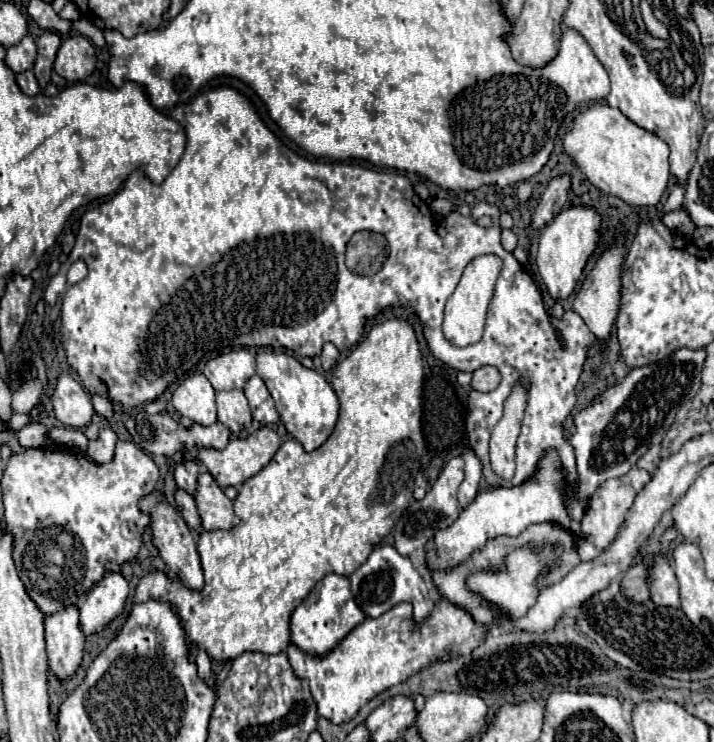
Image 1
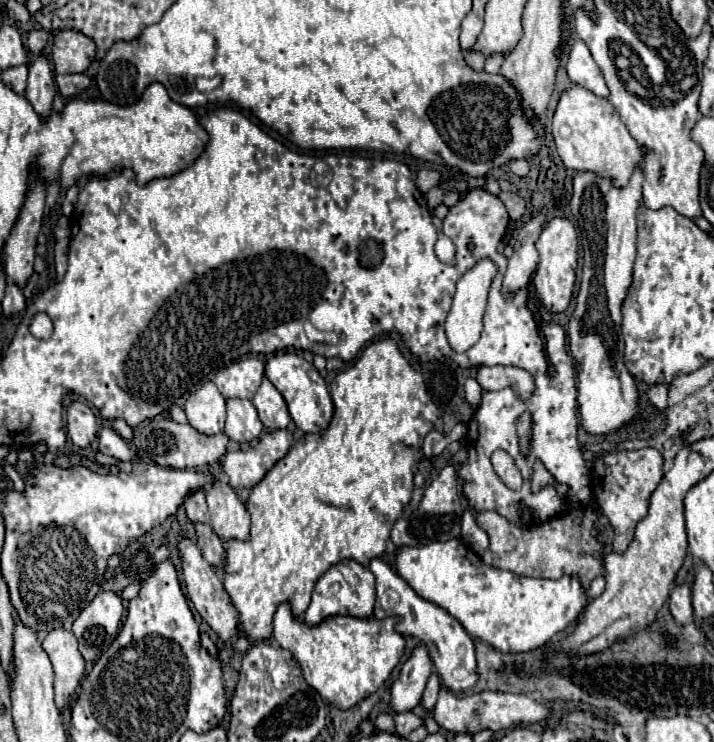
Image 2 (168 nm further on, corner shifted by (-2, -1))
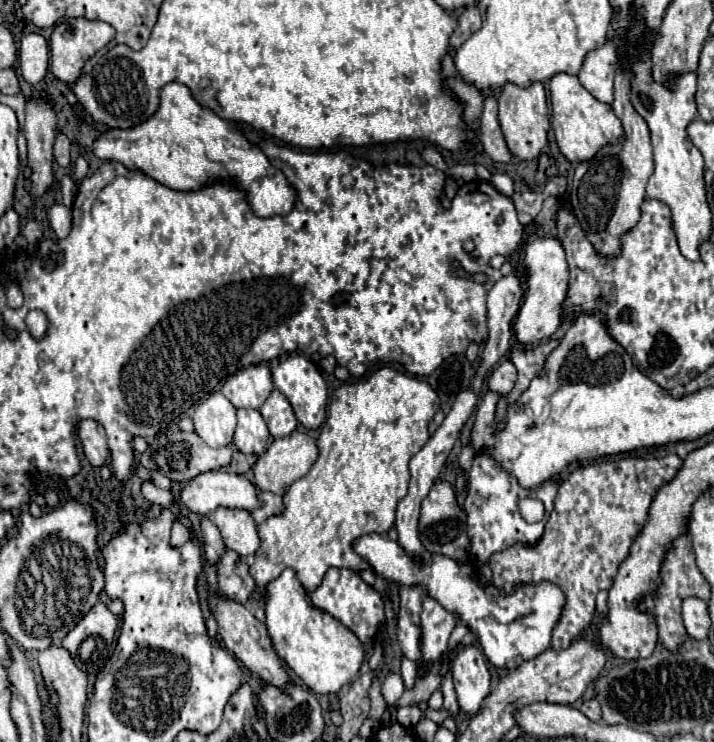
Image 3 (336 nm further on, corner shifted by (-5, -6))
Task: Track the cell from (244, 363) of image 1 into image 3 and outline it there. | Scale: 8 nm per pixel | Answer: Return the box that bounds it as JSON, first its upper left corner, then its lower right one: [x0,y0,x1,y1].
[223,365,273,409]

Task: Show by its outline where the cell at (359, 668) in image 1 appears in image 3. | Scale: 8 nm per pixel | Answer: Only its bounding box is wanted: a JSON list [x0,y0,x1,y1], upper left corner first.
[263,569,365,695]

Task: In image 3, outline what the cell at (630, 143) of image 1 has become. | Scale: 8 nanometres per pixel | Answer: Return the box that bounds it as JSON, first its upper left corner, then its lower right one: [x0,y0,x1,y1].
[549,73,623,163]

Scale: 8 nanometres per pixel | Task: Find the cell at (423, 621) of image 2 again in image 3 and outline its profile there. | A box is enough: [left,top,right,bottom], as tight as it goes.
[451,645,491,717]

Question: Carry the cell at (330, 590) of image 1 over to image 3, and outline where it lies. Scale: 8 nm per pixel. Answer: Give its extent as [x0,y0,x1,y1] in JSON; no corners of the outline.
[309,567,385,647]

